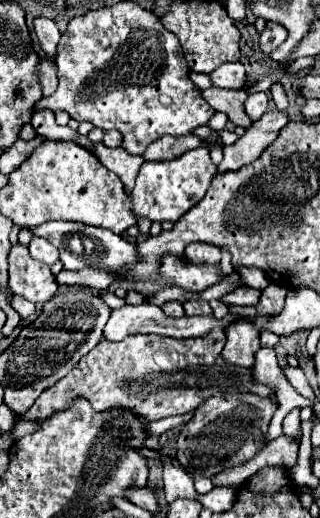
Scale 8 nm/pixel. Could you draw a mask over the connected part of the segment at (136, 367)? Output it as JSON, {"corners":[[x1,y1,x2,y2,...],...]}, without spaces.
{"corners":[[216,327,208,335,196,339,172,339,160,335,132,335,118,343,102,339,98,347,80,359,72,373,60,379,60,383,48,387,36,399,32,409,18,417,18,421,40,421,48,415,66,411,78,397,90,401,96,411,124,407,128,411,136,411,136,415,140,415,144,421,190,413,216,391,254,393,278,403,274,391,268,385,254,381,252,369,224,363,220,355,224,343,226,335,222,327]]}

